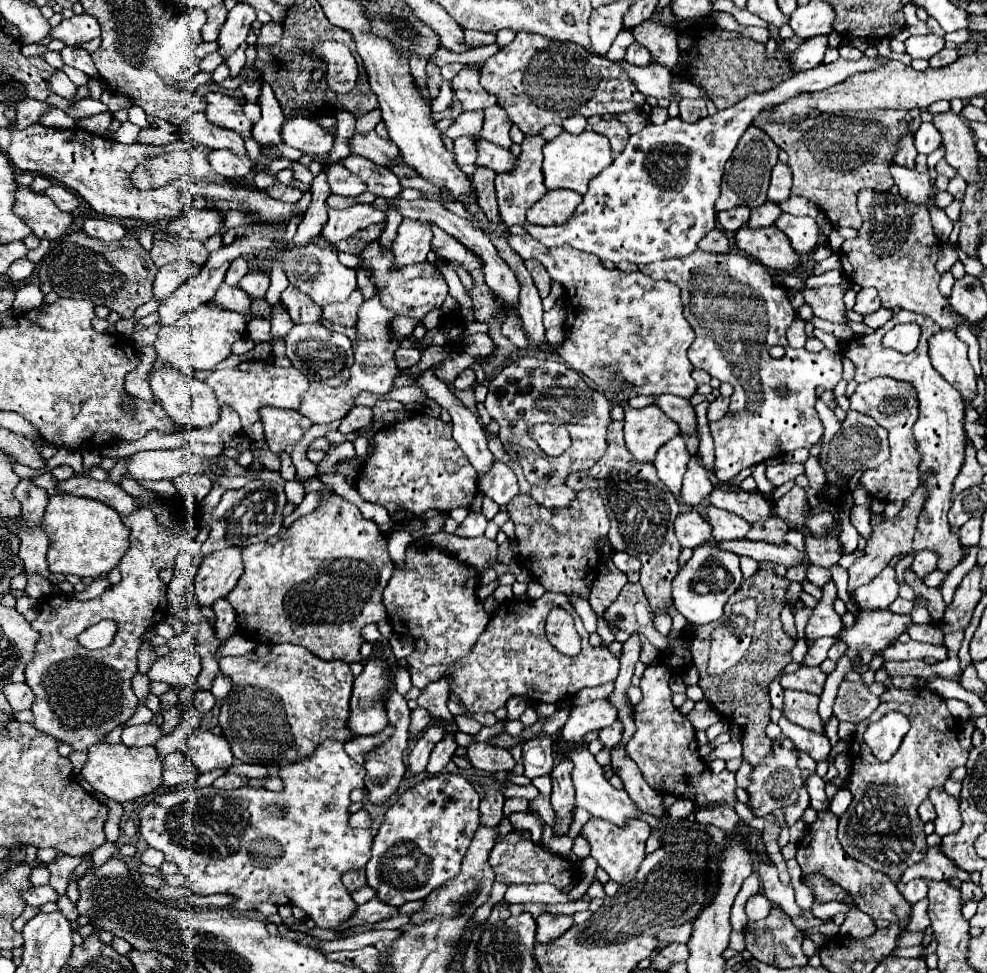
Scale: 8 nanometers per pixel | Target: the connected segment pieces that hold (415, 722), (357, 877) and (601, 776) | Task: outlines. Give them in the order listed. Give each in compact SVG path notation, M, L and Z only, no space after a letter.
M417 706L417 708L411 712L411 734L419 734L421 730L425 730L425 726L429 726L429 722L433 722L429 710Z
M363 870L345 874L343 882L345 882L345 888L347 888L349 892L355 892L355 890L361 890L363 886L367 886L367 878L365 878L365 872L363 872Z
M575 746L571 750L565 752L565 756L569 756L573 762L575 762L575 770L573 770L573 784L575 784L575 806L577 808L585 808L591 816L595 818L603 818L603 820L609 820L617 826L625 826L627 820L631 818L639 818L643 816L645 812L629 798L629 794L625 790L617 790L609 784L609 780L605 778L605 772L603 772L603 766L595 760L595 756L587 750L587 748L581 748L581 750L575 750Z

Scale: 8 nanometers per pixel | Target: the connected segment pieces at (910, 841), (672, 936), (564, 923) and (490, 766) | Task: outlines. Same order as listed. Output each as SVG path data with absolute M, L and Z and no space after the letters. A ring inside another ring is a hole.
M887 688L881 694L879 708L857 724L857 732L851 744L851 784L853 802L839 818L839 842L843 850L871 866L881 870L895 884L899 884L905 868L925 858L929 846L925 842L923 822L917 814L919 804L929 796L929 790L943 786L949 774L957 766L965 766L969 752L957 742L961 724L945 706L945 700L929 688ZM889 712L901 712L909 718L911 730L901 742L901 748L889 762L877 760L863 740L863 734L871 722L877 722Z
M681 924L681 926L671 926L671 928L665 928L657 934L659 942L665 946L665 944L671 944L671 942L689 942L693 934L693 924Z
M539 916L537 918L537 942L553 942L557 940L561 934L565 934L565 930L569 930L573 926L573 918L571 916Z
M473 742L467 746L467 760L473 768L479 768L483 772L495 774L495 772L509 772L515 768L515 758L505 748L493 748L487 742Z

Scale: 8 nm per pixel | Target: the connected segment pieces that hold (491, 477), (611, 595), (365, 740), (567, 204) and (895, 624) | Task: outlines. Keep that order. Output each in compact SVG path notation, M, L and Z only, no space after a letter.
M497 462L497 466L493 466L493 474L487 474L487 478L479 478L477 482L479 490L485 492L485 496L489 496L499 506L507 504L519 494L515 472L503 462Z
M611 558L603 560L603 568L599 578L591 586L589 602L595 614L603 614L607 606L617 598L619 590L627 584L627 576L611 562Z
M387 726L383 732L379 732L379 734L375 734L375 736L357 736L353 742L347 742L347 744L345 744L345 752L347 752L353 760L357 760L357 762L363 766L365 756L367 756L371 750L375 750L377 746L385 744L385 742L393 736L393 732L395 732L395 728L393 728L393 726Z
M557 188L549 190L541 200L535 202L527 210L527 222L529 224L539 224L539 226L549 226L549 224L561 224L567 222L577 204L581 202L581 194L575 194L573 190Z
M863 610L853 628L843 628L839 640L847 644L847 654L861 652L863 662L869 664L877 650L895 642L913 624L911 616L893 614L891 610Z

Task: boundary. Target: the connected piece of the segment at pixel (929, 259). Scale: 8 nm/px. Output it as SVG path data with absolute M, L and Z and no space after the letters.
M861 190L857 208L863 216L859 236L855 240L845 240L841 246L841 264L847 278L859 286L877 288L883 308L905 308L929 316L941 328L957 330L963 318L937 288L939 272L935 262L939 256L939 240L933 234L929 212L905 202L899 194L875 190Z

